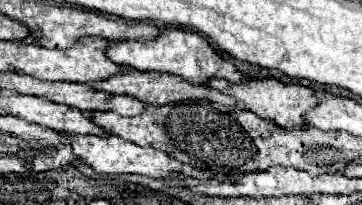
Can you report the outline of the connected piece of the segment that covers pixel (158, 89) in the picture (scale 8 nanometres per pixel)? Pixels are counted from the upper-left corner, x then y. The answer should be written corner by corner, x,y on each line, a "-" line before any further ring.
128,68
126,72
118,72
106,80
98,80
98,82
90,82
88,84
90,88
98,90
98,92
108,92
108,94
126,94
126,96
132,96
144,104
150,104
150,106
162,106
162,104
170,104
170,102
184,102
184,100
210,100
210,102
222,102
226,106
232,106
236,104
236,100
232,96
226,96
218,90
212,90
208,86
194,86
186,80
180,80
178,76
172,76
172,74
164,74
164,72
138,72
138,70
132,70

